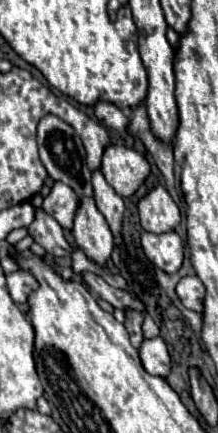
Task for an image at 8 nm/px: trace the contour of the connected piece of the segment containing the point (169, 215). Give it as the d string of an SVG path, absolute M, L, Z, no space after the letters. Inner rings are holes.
M155 186L149 194L145 194L139 200L137 208L139 208L141 226L153 234L175 230L181 222L179 208L163 186Z

